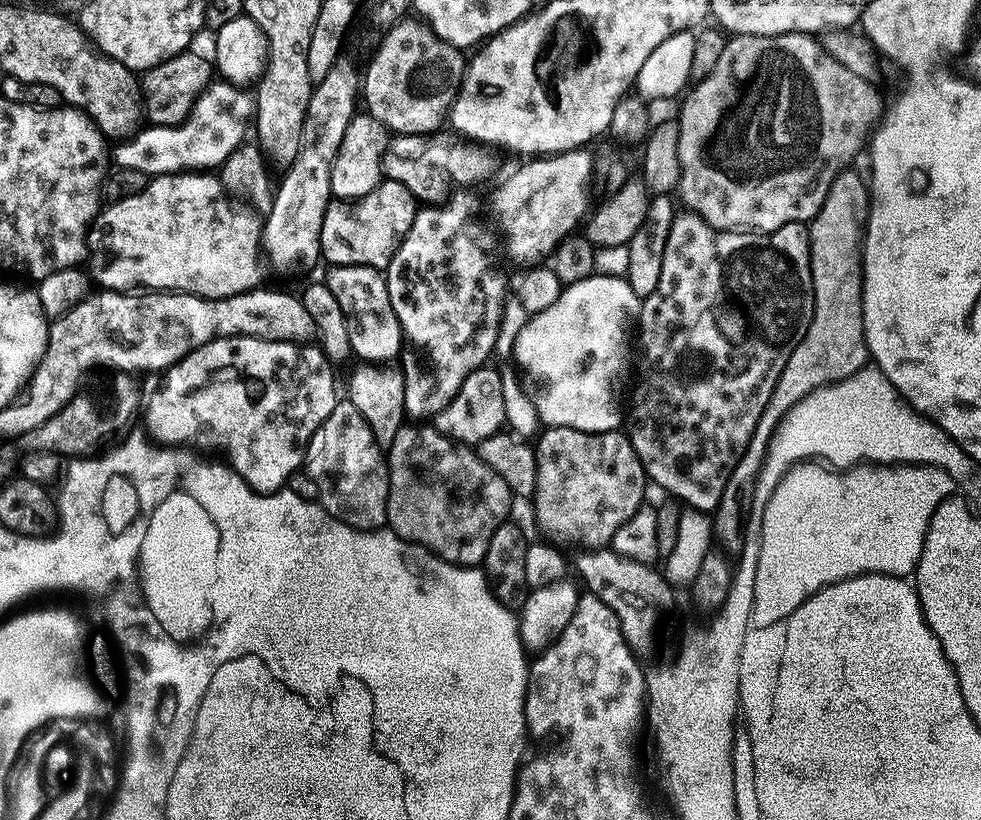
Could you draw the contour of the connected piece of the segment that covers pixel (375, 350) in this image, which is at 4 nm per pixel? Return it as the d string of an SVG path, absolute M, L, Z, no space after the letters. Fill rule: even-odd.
M334 264L322 276L322 283L330 286L330 294L338 298L342 314L346 314L354 329L349 331L348 346L353 353L357 352L366 362L386 362L392 359L402 345L400 323L390 306L390 290L385 273L379 268L361 264Z

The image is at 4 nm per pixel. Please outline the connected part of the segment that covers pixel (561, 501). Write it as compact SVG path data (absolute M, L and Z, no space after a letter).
M545 427L535 441L536 487L530 497L536 511L536 524L553 545L573 544L576 550L604 550L611 545L614 534L645 503L644 467L623 431L583 432L573 428Z

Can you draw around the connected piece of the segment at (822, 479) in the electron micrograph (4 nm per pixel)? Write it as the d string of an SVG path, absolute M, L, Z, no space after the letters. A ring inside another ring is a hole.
M820 462L793 464L780 477L764 507L751 623L761 628L782 622L782 618L794 614L820 588L855 576L883 572L889 576L911 577L920 562L934 510L956 491L950 474L930 464L861 462L843 470L833 470Z

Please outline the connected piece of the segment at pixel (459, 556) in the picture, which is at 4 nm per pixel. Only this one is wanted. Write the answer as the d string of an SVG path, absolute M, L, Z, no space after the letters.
M405 426L398 430L398 434L394 434L394 442L386 449L386 463L388 466L388 522L387 527L395 532L397 536L408 540L413 546L424 548L427 552L434 556L439 556L448 564L458 564L461 568L475 568L483 565L484 555L486 554L486 546L490 546L490 538L494 538L494 530L498 530L498 526L502 526L509 519L508 511L512 508L512 500L514 501L514 493L509 488L501 476L494 474L494 470L490 470L490 466L486 466L486 462L482 462L479 455L471 447L457 446L453 441L447 440L445 436L436 431L432 426Z

